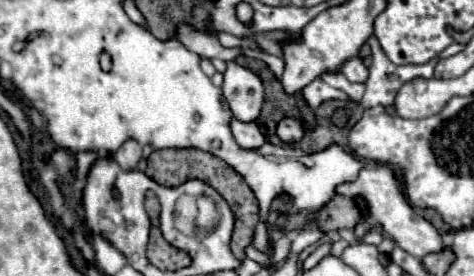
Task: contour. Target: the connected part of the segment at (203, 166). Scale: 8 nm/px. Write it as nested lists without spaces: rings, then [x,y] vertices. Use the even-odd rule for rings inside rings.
[[[195,148],[155,150],[155,152],[149,156],[149,164],[147,164],[145,174],[147,174],[149,178],[153,178],[155,182],[159,182],[159,184],[163,184],[163,186],[171,186],[171,188],[183,184],[183,182],[189,180],[189,178],[199,178],[199,180],[211,184],[211,186],[231,204],[231,210],[233,210],[235,216],[237,216],[231,248],[233,248],[233,254],[235,254],[239,260],[245,260],[245,248],[253,244],[253,232],[255,232],[255,226],[257,226],[257,222],[259,222],[259,206],[257,206],[255,194],[253,194],[251,188],[245,184],[245,180],[243,180],[241,174],[237,174],[231,166],[227,166],[227,162],[215,158],[213,154],[203,152],[203,150],[195,150]]]

